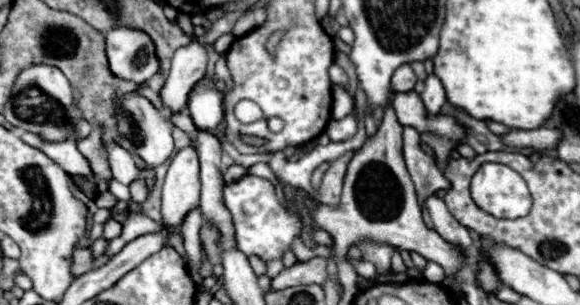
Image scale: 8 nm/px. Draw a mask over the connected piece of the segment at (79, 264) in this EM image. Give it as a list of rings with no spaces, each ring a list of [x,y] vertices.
[[[75,249],[75,253],[73,253],[73,273],[79,277],[79,275],[91,271],[93,261],[95,261],[95,257],[93,257],[91,249]]]

